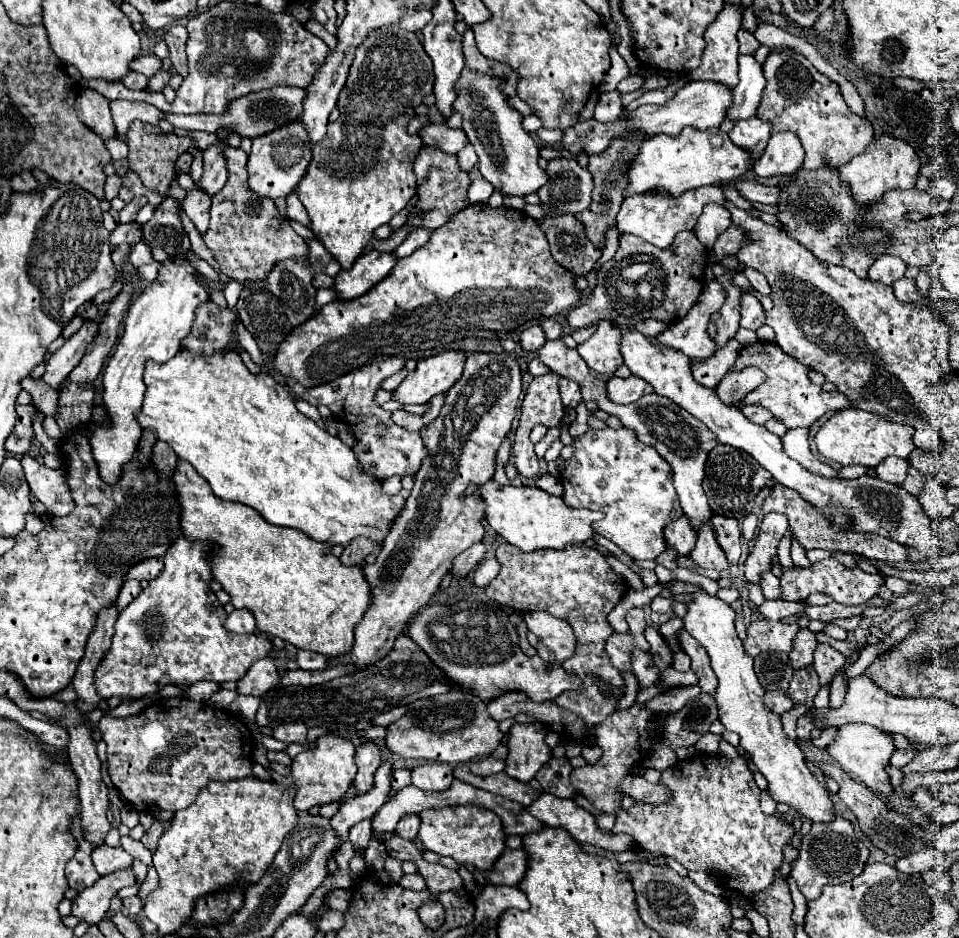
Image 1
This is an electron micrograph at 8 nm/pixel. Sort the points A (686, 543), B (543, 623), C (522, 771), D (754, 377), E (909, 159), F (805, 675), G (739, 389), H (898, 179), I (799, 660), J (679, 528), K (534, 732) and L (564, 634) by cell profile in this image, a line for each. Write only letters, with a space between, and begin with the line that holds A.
A J
B L
C K
D G
E H
F
I

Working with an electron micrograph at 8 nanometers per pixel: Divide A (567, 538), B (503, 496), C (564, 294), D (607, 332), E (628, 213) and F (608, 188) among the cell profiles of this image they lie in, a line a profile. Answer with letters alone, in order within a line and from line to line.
A B
C
D
E
F

